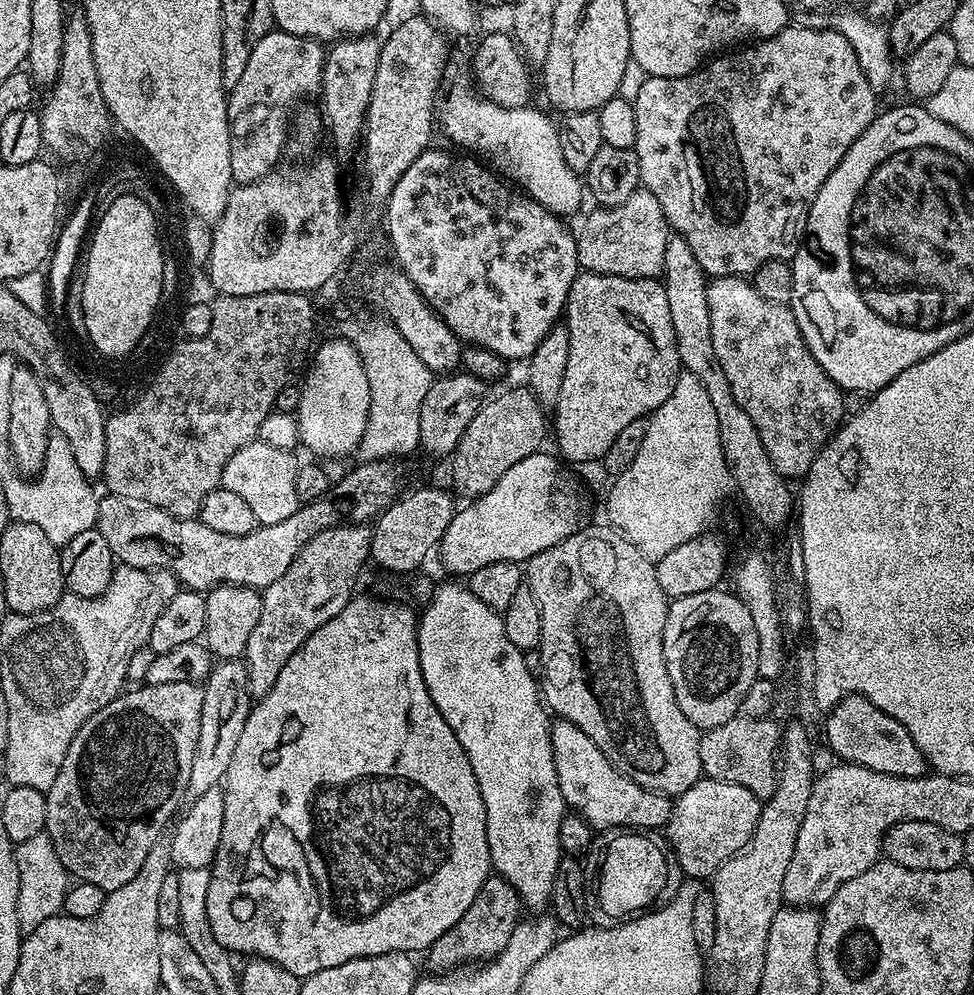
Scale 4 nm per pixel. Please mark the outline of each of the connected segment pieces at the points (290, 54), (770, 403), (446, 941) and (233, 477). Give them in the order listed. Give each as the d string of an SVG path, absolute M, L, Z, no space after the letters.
M279 30L268 32L254 46L242 78L228 92L230 174L236 184L258 182L281 163L284 123L289 123L292 103L296 96L315 97L319 93L325 55L321 41Z
M718 276L709 279L706 302L710 306L710 338L714 338L714 354L722 366L722 374L726 376L726 382L738 402L738 406L742 406L742 410L750 416L750 422L754 422L758 438L762 440L762 446L766 448L770 462L774 462L780 475L785 478L793 478L792 476L803 478L810 470L814 458L824 449L825 444L831 440L832 435L845 419L844 392L830 379L826 370L822 370L822 366L818 366L818 362L810 354L810 350L802 338L802 330L798 330L798 322L794 318L791 307L788 304L771 304L766 298L762 298L762 294L758 294L758 290L752 285L751 279L742 276Z
M492 874L478 890L478 898L470 902L470 910L442 934L426 950L428 964L433 973L455 972L457 968L475 965L477 962L491 960L506 948L514 934L516 925L522 919L522 905L518 890L506 882L506 878Z
M259 438L242 446L230 462L226 462L226 470L222 470L220 487L239 494L254 513L257 525L273 524L290 518L301 506L298 498L298 470L300 464L296 460L295 451L278 450L275 446L266 446Z

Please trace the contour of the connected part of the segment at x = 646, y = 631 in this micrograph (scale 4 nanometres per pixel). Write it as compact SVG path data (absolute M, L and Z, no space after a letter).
M611 526L604 528L581 527L580 531L570 534L558 546L550 546L550 550L542 550L542 554L534 554L526 564L526 587L538 598L538 610L542 618L542 638L540 639L539 654L542 658L542 670L539 679L542 681L542 699L549 709L559 719L566 722L574 722L602 754L616 767L634 782L638 782L643 788L649 788L652 792L663 792L669 798L682 795L694 782L702 779L702 758L700 757L701 729L696 727L686 714L678 706L678 698L674 698L674 686L670 682L670 674L666 670L666 658L664 657L664 631L666 630L666 614L670 603L665 596L662 586L658 586L656 577L656 565L648 560L631 544L621 532L617 532Z

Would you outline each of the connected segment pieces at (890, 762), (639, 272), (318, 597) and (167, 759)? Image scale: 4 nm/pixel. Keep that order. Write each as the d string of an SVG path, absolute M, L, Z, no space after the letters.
M855 694L839 700L827 713L824 736L832 752L843 763L857 764L878 774L914 778L925 775L926 761L922 750L910 738L910 734L890 714L878 710L874 702Z
M641 186L618 206L596 206L593 209L585 218L580 232L578 228L575 233L578 262L583 271L643 280L663 277L670 229L668 220L662 214L662 206L658 206L658 198L654 198L654 194Z
M351 522L338 524L310 538L310 542L302 546L298 558L290 562L290 570L286 570L286 574L282 574L278 582L270 582L270 586L263 589L262 618L258 618L258 626L254 626L250 634L250 642L246 642L246 650L242 657L248 666L248 690L253 697L259 698L266 695L274 686L278 674L282 674L282 666L290 662L290 658L300 649L302 642L306 642L306 638L310 638L310 634L314 634L318 626L330 622L330 618L337 616L353 600L352 587L355 586L356 579L359 578L360 571L364 568L364 563L366 565L369 563L371 554L371 527Z
M166 682L166 686L154 686L145 683L136 686L133 692L121 691L102 710L95 712L92 717L78 730L74 742L70 742L70 750L66 750L66 758L62 758L62 770L58 770L58 778L54 778L54 786L50 786L46 793L46 822L44 831L52 839L53 850L61 860L69 877L85 884L98 886L105 894L118 890L118 886L126 886L138 870L142 870L142 862L146 854L150 854L150 846L158 842L165 835L166 829L173 823L178 809L181 807L180 799L185 799L188 783L190 782L190 766L194 766L194 754L198 746L198 722L202 722L202 694L203 687L194 682Z

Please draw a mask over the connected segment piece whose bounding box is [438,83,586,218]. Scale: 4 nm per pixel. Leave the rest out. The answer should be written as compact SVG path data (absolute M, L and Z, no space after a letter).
M471 83L468 84L454 85L448 97L439 101L439 131L441 128L460 147L457 149L475 154L481 161L487 162L502 174L505 181L511 182L524 195L556 216L568 218L571 212L578 211L580 199L585 199L586 188L578 173L570 170L570 166L566 166L566 158L562 158L554 120L535 106L498 106L484 99Z

